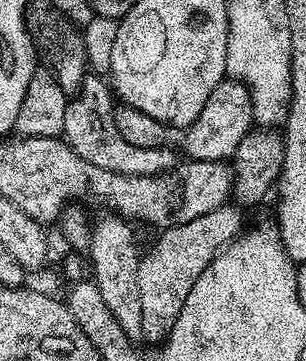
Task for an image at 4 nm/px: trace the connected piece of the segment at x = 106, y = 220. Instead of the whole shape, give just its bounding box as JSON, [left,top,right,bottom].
[86,215,142,342]

